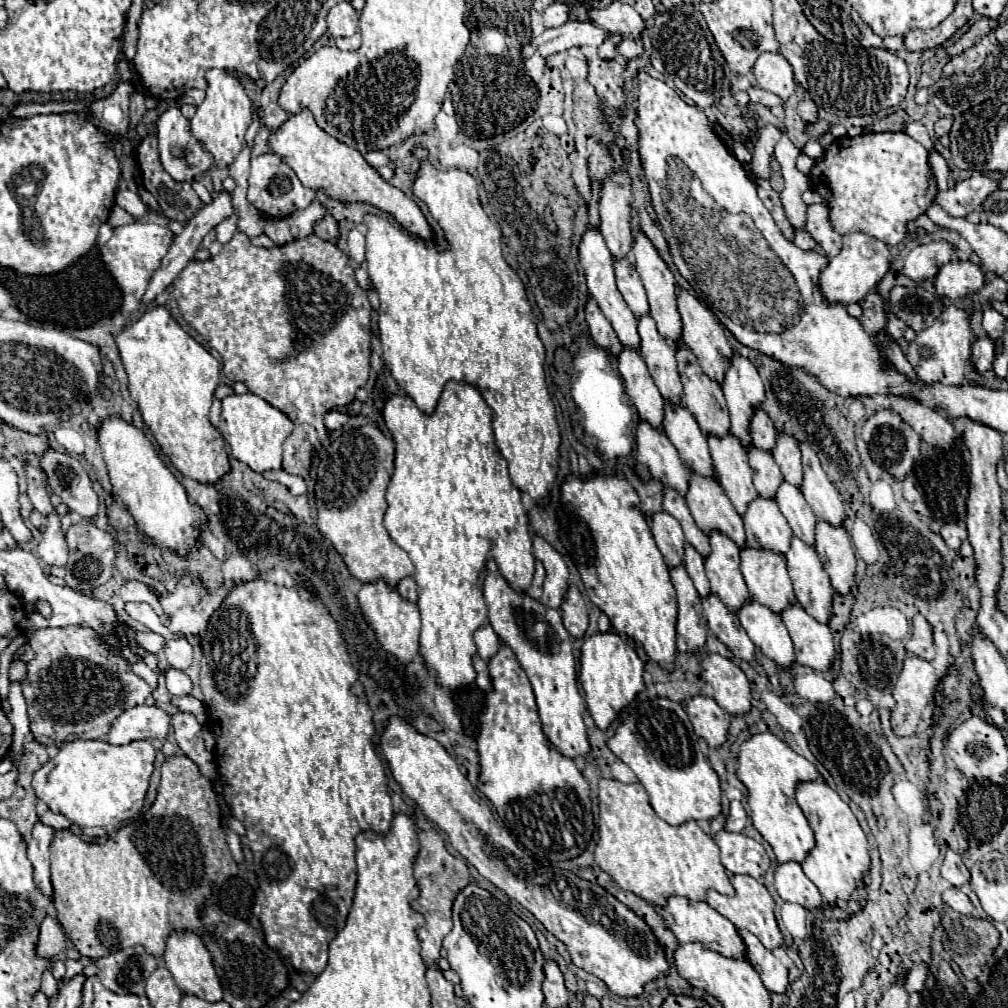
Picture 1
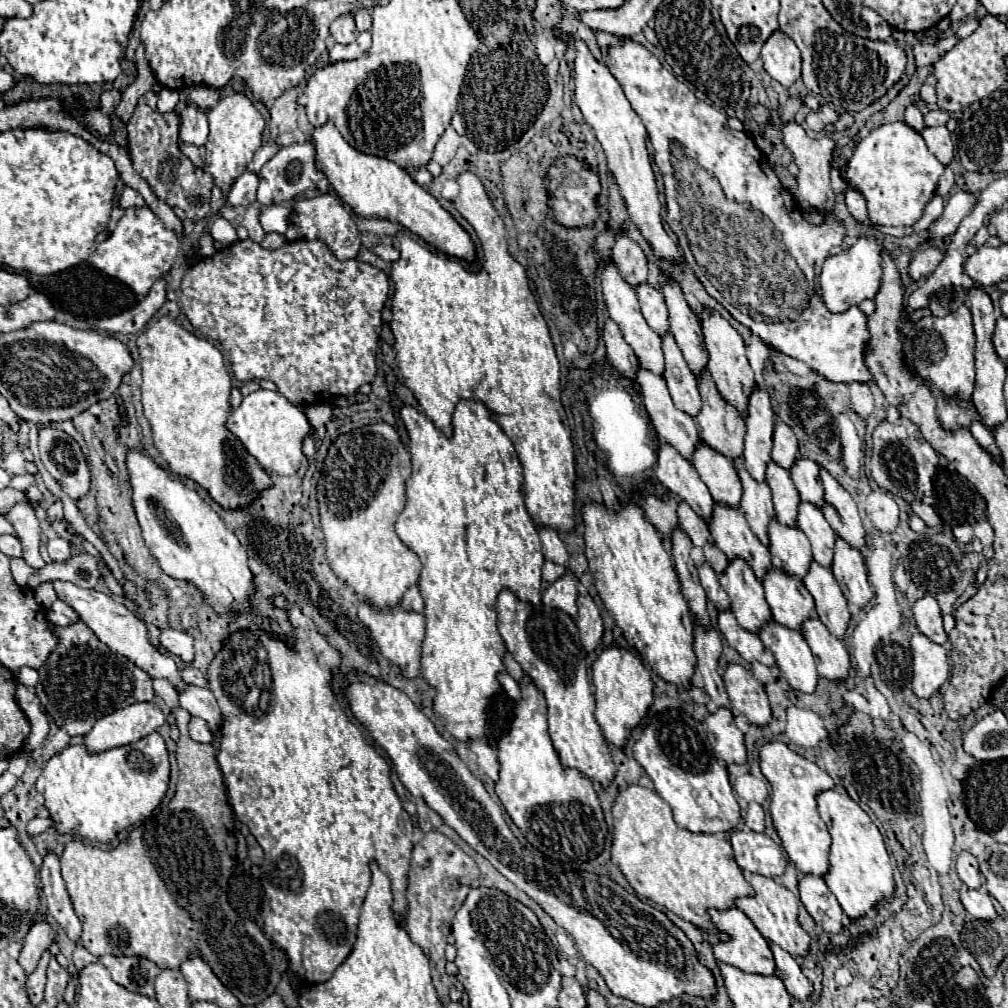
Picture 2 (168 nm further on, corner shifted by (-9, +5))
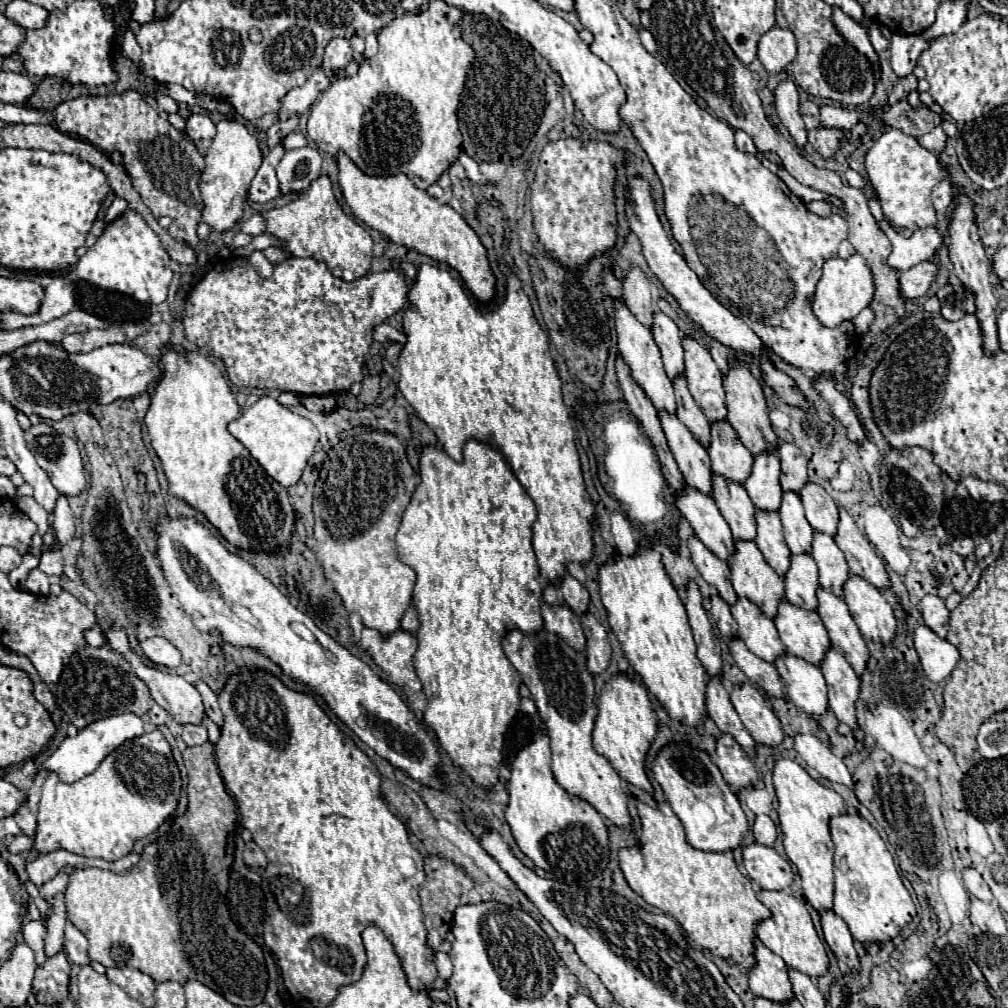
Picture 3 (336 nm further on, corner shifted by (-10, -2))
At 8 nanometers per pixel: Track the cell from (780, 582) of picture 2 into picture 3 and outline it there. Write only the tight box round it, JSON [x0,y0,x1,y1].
[775,601,831,667]

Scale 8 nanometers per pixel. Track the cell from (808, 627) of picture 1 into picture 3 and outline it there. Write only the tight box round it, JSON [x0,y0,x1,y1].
[821,649,861,731]

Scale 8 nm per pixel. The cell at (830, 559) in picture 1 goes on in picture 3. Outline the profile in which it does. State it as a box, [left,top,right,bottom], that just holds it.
[843,575,897,645]

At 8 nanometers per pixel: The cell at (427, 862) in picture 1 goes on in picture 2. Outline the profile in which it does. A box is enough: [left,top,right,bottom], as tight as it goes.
[406,830,480,1002]

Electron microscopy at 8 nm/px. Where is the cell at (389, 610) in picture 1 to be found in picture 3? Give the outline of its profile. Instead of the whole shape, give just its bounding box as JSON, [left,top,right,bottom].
[361,627,421,701]

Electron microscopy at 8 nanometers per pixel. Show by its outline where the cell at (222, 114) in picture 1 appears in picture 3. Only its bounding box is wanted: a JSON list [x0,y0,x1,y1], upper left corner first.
[199,119,261,233]

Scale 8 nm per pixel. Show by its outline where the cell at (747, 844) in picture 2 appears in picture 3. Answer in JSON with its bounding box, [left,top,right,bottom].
[743,843,793,891]

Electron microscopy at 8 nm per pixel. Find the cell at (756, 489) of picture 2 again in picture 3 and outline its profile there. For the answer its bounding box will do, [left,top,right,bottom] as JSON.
[755,511,789,575]

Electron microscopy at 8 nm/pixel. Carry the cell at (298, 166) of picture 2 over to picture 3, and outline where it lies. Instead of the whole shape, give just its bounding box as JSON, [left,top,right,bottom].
[277,147,321,193]

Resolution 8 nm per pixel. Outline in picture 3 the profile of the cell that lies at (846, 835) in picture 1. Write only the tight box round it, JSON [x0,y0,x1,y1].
[831,813,915,945]

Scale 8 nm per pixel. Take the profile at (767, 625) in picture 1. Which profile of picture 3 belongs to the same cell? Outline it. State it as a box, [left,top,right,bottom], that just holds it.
[775,655,827,717]

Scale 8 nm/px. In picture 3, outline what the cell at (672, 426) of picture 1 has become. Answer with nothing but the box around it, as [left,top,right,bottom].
[711,477,757,541]

